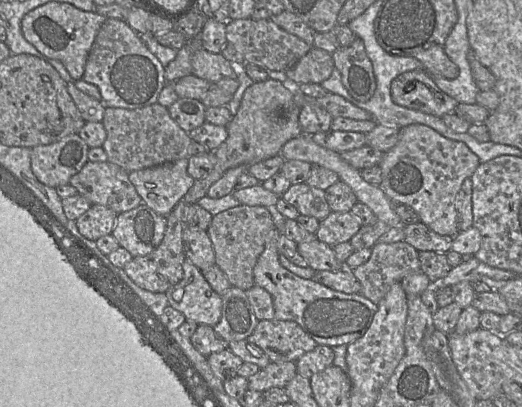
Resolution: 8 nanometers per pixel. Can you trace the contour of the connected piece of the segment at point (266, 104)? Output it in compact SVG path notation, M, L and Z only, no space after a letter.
M267 79L254 82L242 97L237 113L227 124L228 137L214 151L215 165L205 177L195 180L194 184L180 201L188 205L197 204L198 200L207 196L207 191L229 169L239 165L252 165L281 155L283 146L291 139L303 134L299 122L300 108L293 94L278 80Z

